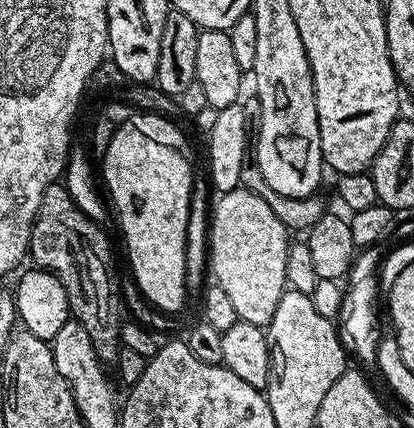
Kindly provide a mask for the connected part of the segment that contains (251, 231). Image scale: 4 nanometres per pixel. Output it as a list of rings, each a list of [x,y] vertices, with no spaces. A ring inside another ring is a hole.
[[[238,188],[220,195],[216,200],[213,223],[209,226],[209,258],[213,261],[216,285],[221,286],[231,304],[235,304],[240,321],[268,327],[287,289],[285,269],[290,231],[285,229],[279,216],[271,212],[271,204],[267,204],[260,194]]]

